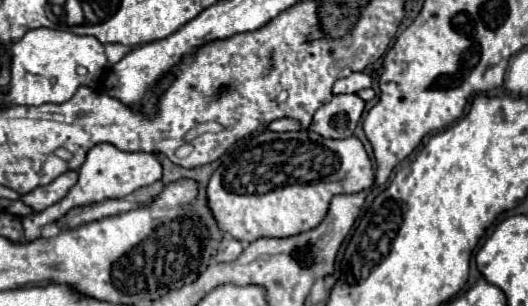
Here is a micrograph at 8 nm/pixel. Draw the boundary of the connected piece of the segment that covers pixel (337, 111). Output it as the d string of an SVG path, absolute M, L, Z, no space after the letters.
M338 94L318 108L308 130L324 138L350 138L362 116L364 102L356 94Z

